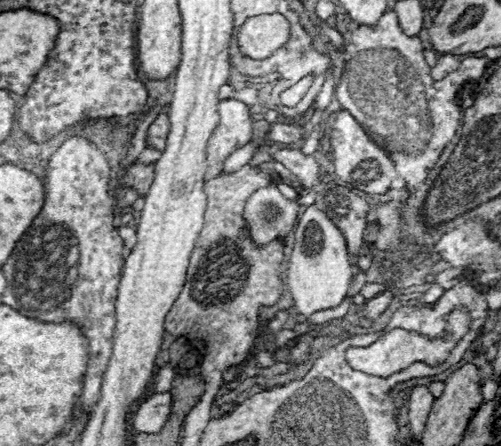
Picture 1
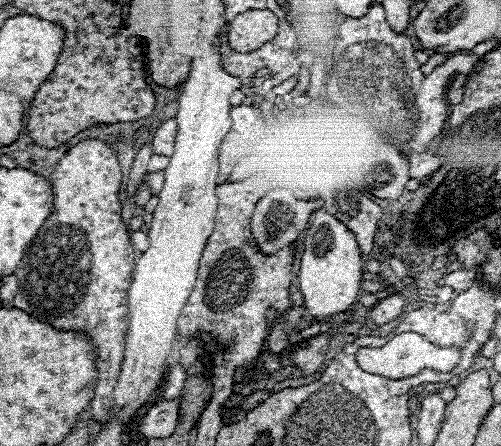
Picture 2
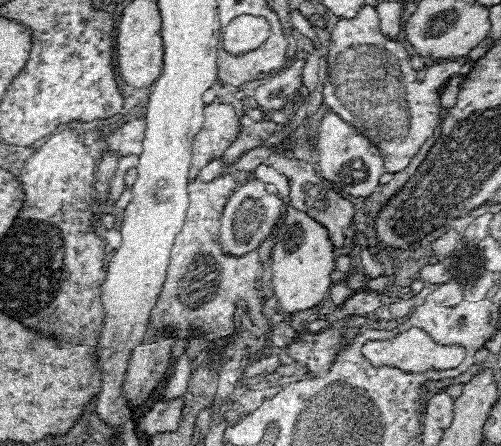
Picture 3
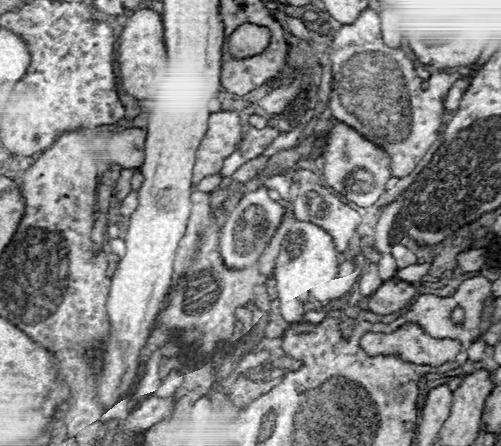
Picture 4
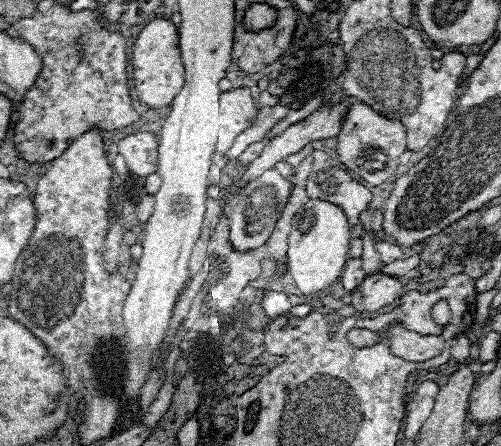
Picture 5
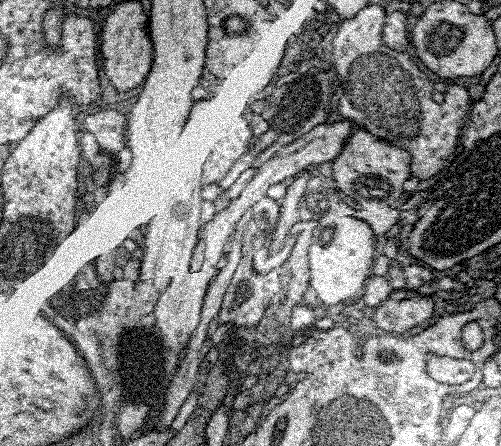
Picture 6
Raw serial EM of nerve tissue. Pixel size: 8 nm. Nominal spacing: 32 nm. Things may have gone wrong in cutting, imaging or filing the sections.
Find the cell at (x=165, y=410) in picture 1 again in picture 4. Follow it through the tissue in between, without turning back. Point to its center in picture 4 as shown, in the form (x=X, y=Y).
(x=155, y=410)

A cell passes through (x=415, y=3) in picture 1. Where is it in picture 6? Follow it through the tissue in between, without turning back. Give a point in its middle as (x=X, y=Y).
(x=396, y=32)

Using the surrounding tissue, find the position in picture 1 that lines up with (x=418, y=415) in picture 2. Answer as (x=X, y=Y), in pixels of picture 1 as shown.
(x=407, y=411)

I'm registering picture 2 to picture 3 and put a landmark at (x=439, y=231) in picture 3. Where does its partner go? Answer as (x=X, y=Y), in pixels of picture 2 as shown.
(x=467, y=234)

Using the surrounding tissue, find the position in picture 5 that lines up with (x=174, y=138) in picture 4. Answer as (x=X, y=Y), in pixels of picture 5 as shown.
(x=190, y=143)

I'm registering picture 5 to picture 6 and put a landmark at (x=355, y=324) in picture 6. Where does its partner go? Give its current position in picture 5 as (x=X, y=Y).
(x=332, y=308)

